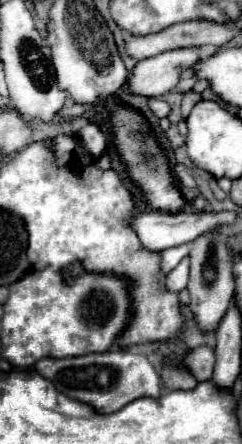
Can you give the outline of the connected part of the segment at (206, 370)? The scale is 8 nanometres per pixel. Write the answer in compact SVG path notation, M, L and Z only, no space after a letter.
M198 347L194 351L188 351L186 365L198 381L210 381L214 367L214 351L210 347Z

